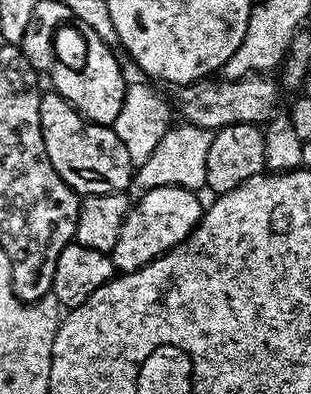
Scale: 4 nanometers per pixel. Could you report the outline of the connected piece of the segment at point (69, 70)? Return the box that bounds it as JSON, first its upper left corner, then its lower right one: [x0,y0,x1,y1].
[51,28,126,126]

